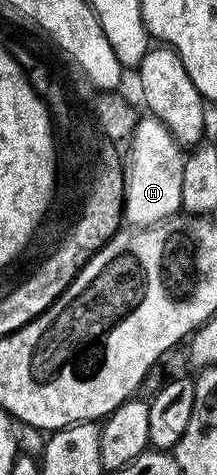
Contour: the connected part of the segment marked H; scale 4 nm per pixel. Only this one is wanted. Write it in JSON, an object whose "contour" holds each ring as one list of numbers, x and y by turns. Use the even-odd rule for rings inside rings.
{"contour":[[139,118,132,139,125,184,124,219,132,227,152,227,181,210,182,169,185,156,179,143,160,119]]}

